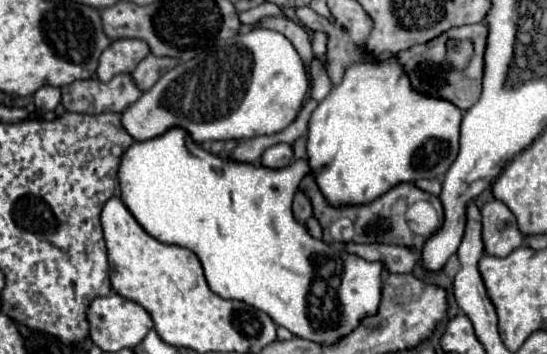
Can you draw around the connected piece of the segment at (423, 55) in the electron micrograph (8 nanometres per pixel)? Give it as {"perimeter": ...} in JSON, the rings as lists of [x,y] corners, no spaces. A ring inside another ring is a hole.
{"perimeter":[[[477,23],[477,25],[463,25],[463,27],[453,27],[451,31],[445,31],[443,35],[423,43],[423,45],[415,45],[409,47],[407,51],[399,51],[397,59],[401,61],[401,65],[405,67],[411,85],[427,95],[439,97],[439,99],[447,99],[453,105],[457,105],[459,109],[469,109],[481,93],[481,77],[483,77],[483,51],[485,51],[485,39],[487,39],[487,25],[485,23]],[[447,39],[473,39],[475,43],[475,53],[467,65],[467,69],[463,71],[455,71],[447,65],[445,61],[445,41]]]}

